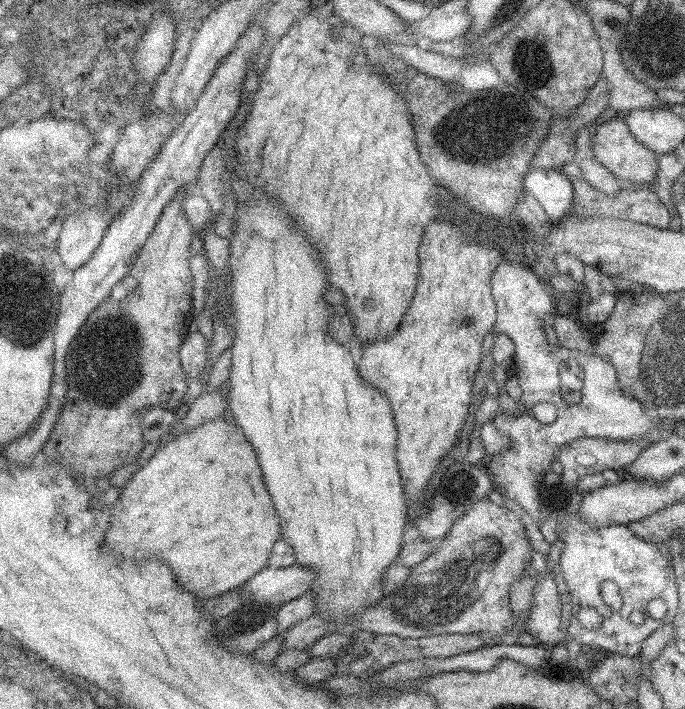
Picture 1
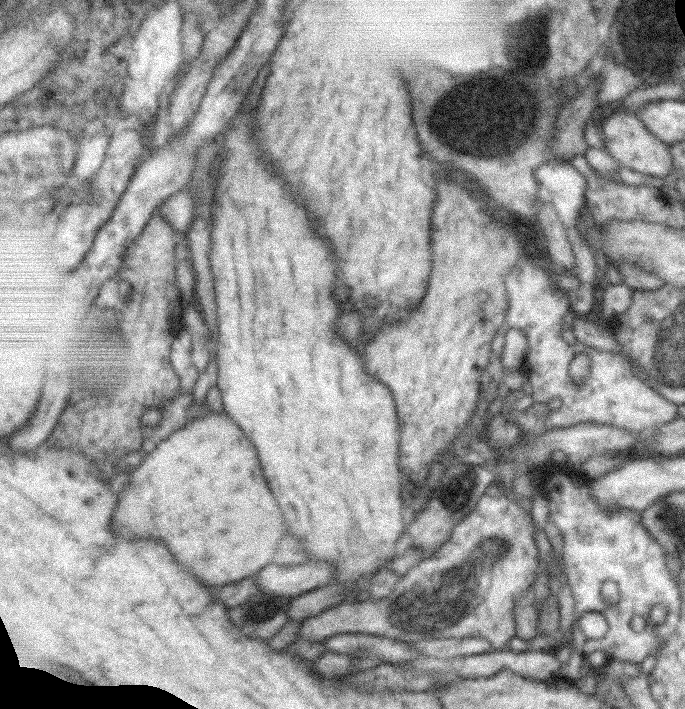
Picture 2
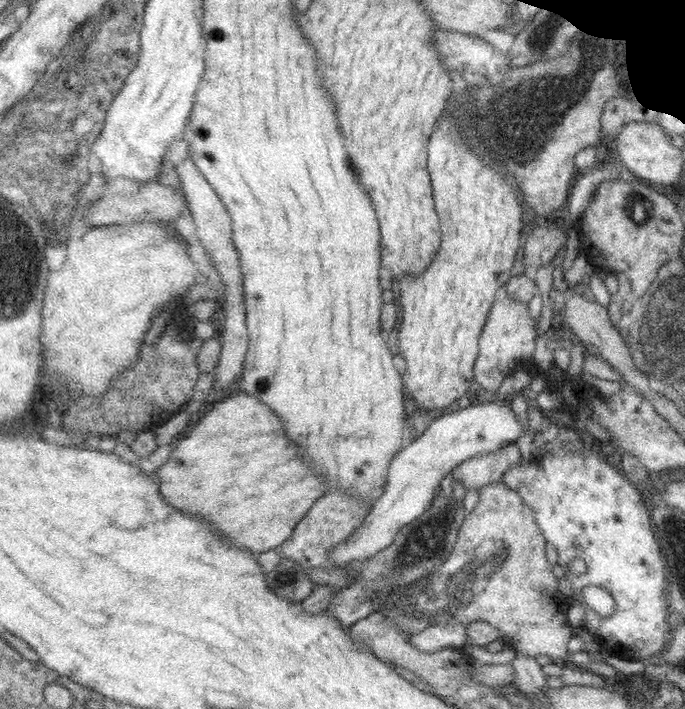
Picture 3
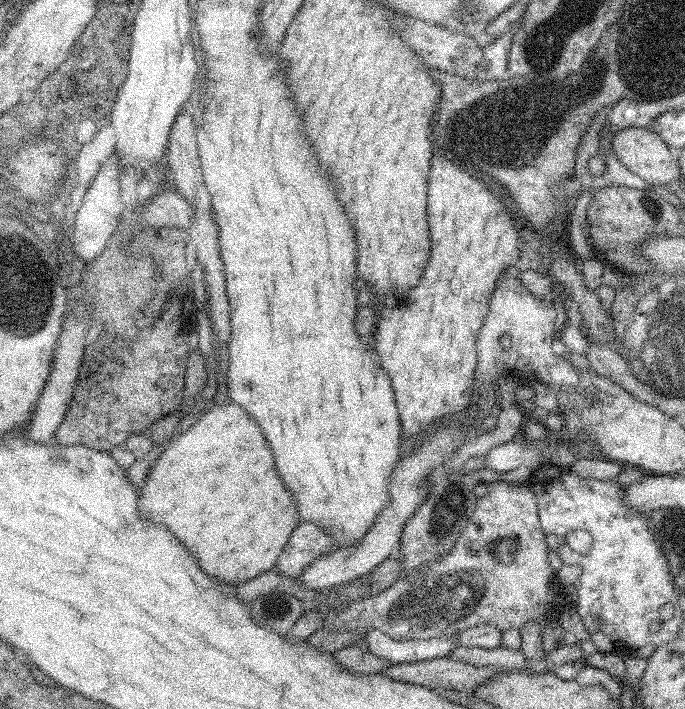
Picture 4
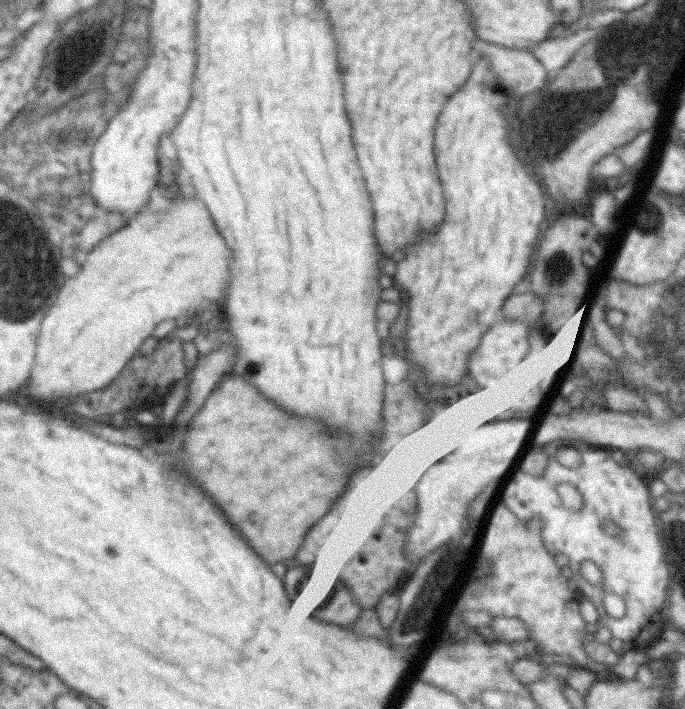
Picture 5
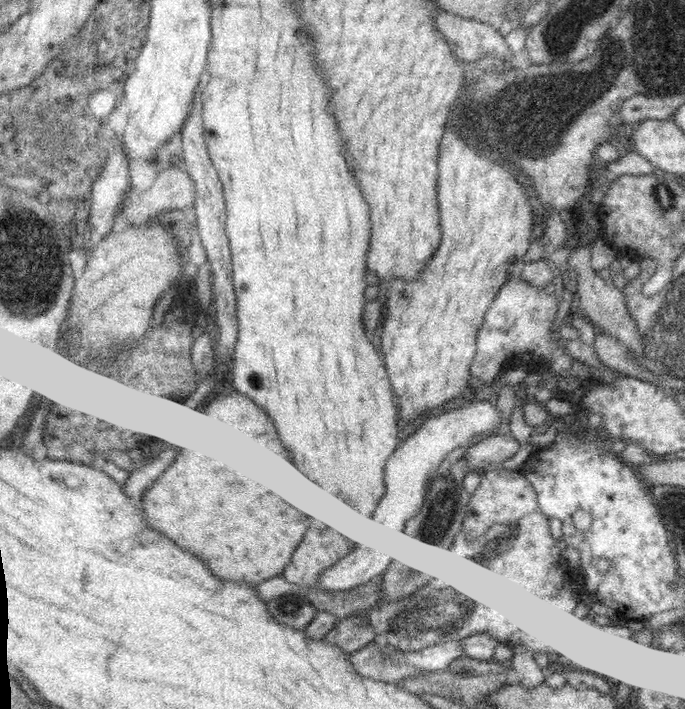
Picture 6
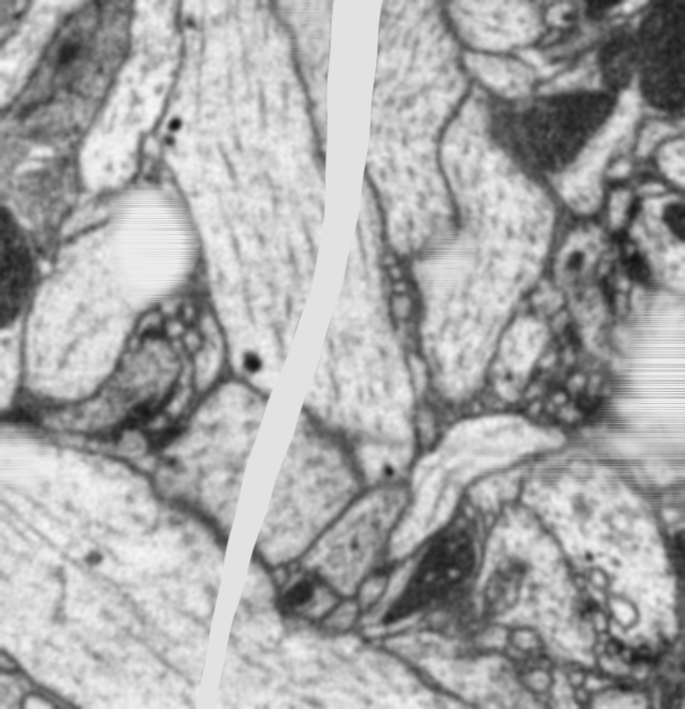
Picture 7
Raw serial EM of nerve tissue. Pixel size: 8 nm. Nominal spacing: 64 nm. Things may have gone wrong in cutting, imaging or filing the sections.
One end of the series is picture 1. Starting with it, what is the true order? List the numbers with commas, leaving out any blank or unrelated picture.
1, 2, 4, 6, 3, 7, 5

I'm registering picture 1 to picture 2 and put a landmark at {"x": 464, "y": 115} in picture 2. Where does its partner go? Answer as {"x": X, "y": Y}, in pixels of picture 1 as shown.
{"x": 471, "y": 127}

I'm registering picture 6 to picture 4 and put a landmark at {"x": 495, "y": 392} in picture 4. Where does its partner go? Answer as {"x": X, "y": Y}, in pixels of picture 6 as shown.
{"x": 492, "y": 383}

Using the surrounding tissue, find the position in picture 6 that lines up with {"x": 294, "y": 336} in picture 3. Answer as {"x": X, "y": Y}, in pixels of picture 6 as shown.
{"x": 281, "y": 330}

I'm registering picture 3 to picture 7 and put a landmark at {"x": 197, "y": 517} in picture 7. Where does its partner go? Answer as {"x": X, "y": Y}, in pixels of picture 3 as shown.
{"x": 208, "y": 511}

